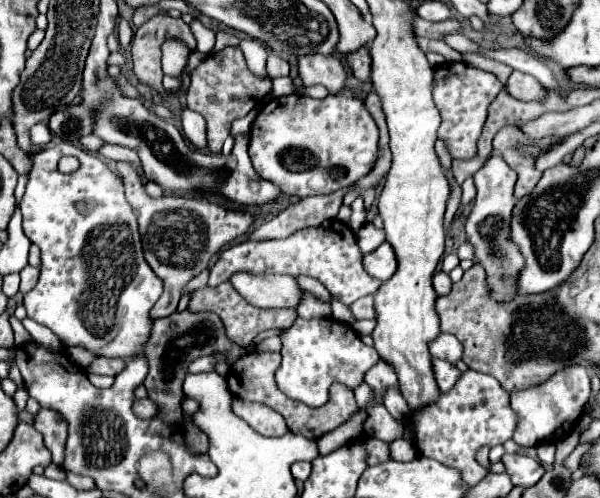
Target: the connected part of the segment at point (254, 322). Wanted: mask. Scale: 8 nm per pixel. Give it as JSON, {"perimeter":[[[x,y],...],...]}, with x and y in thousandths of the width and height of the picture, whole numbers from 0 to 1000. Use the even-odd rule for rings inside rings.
{"perimeter":[[[375,564],[365,576],[342,576],[342,580],[328,580],[322,584],[322,600],[315,608],[318,624],[355,624],[368,637],[375,661],[378,661],[378,677],[385,685],[392,685],[402,697],[412,697],[422,677],[435,665],[445,661],[475,661],[478,653],[488,649],[488,641],[495,637],[492,624],[485,620],[425,620],[422,612],[408,604],[398,588],[388,580],[388,572],[382,564]]]}

